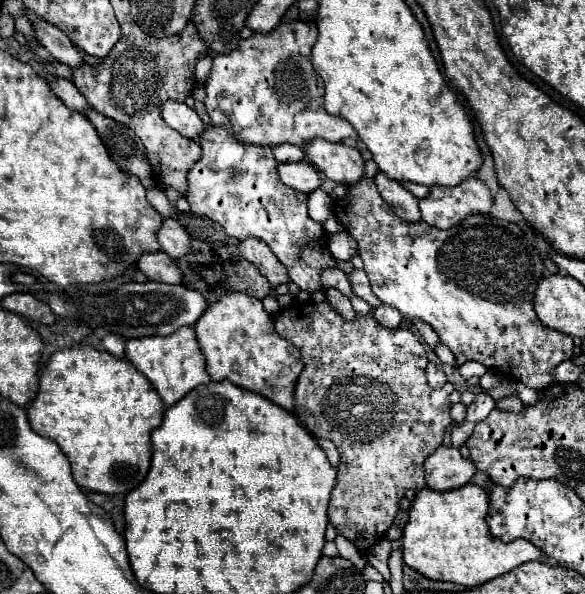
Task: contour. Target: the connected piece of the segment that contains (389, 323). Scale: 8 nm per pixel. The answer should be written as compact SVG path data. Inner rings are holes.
M380 304L378 308L374 308L374 318L386 326L386 328L398 328L402 324L402 316L400 312L394 308L394 306L388 306L388 304Z

